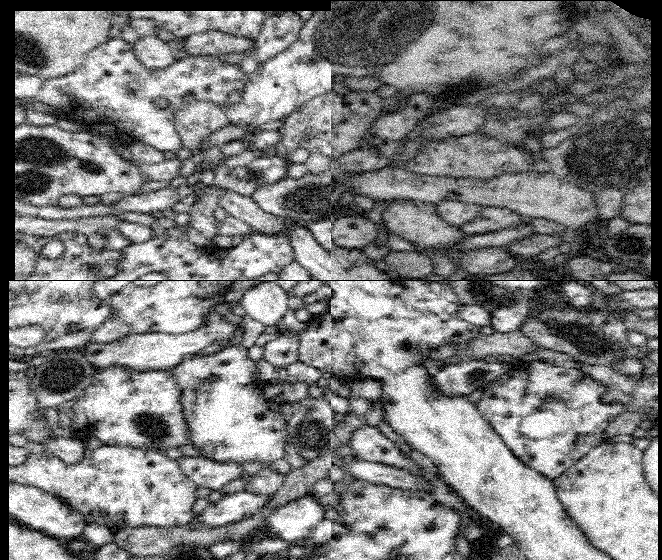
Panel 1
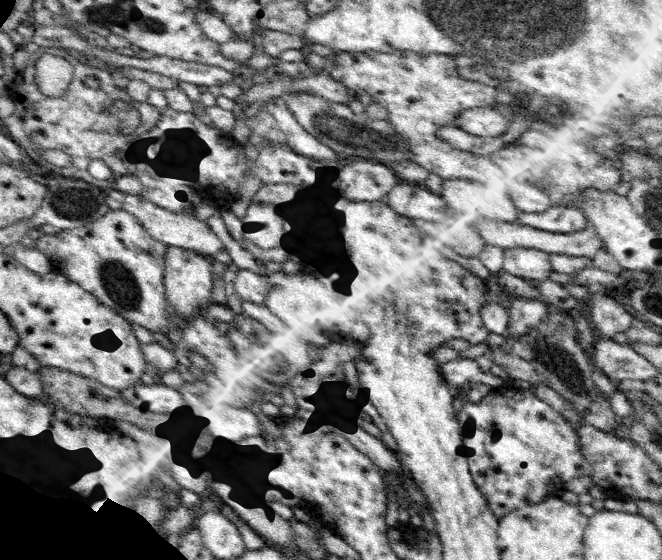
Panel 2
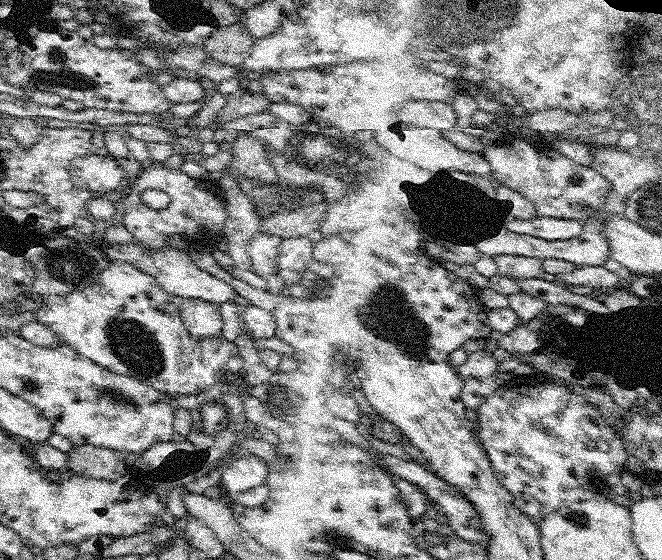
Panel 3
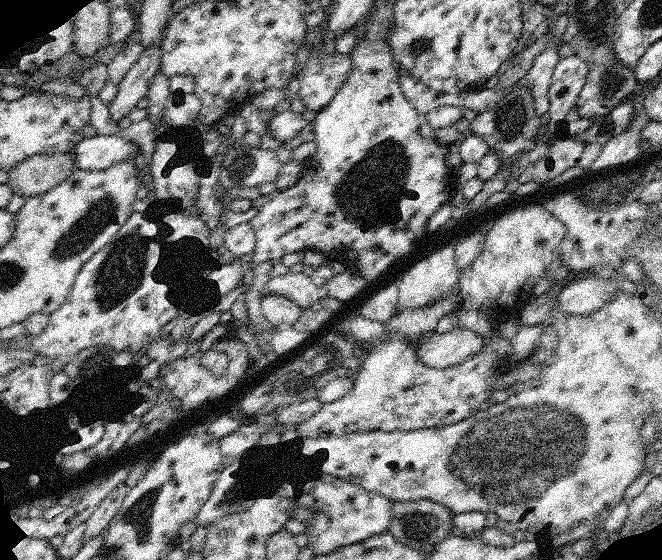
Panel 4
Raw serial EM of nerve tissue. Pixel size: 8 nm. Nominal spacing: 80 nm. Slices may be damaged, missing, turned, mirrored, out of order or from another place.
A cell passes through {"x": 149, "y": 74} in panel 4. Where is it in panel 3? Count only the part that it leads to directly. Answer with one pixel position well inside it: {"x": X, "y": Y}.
{"x": 220, "y": 520}

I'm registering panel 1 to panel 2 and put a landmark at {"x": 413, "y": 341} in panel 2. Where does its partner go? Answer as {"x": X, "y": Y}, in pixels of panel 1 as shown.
{"x": 412, "y": 363}

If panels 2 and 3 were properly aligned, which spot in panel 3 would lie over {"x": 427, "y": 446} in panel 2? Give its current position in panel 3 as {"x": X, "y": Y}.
{"x": 448, "y": 448}

